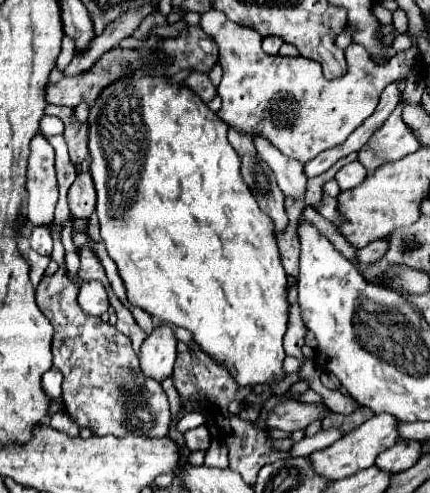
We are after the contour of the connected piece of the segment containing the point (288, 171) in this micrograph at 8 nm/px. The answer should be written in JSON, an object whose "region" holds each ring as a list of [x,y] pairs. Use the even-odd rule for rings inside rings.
{"region":[[[252,135],[252,141],[258,155],[270,165],[282,193],[290,197],[298,197],[298,199],[304,197],[306,175],[302,173],[302,163],[296,159],[288,159],[286,155],[280,155],[280,151],[268,139],[260,135]]]}

